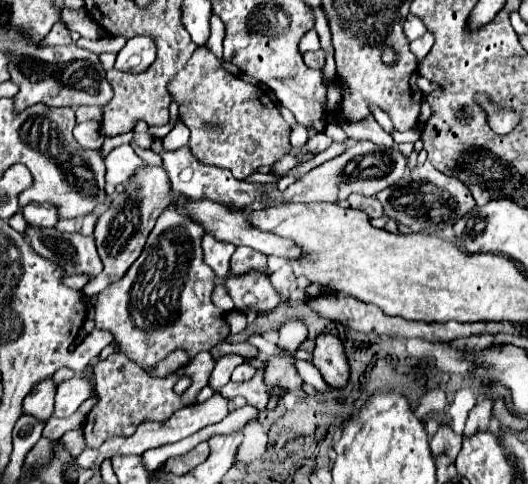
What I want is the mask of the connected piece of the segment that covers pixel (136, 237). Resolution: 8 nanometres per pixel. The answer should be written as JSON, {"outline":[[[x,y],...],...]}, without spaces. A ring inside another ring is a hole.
{"outline":[[[144,165],[136,169],[136,173],[130,177],[130,183],[126,189],[118,195],[114,195],[108,203],[108,209],[98,217],[94,237],[98,245],[100,259],[104,263],[104,271],[96,275],[86,287],[84,293],[100,293],[104,291],[112,281],[118,281],[124,277],[124,273],[130,269],[130,265],[140,257],[142,247],[148,239],[148,233],[152,231],[158,215],[170,205],[170,179],[164,167]]]}

